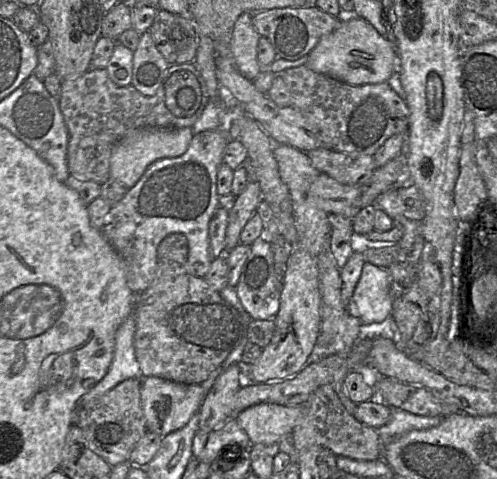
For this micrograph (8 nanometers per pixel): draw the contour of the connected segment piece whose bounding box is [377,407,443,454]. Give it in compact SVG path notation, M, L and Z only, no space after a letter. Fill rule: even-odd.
M390 407L390 408L392 413L390 421L384 426L377 429L382 440L382 454L383 454L383 444L391 442L395 438L398 438L402 434L411 430L423 430L436 427L441 423L443 419L442 416L422 416L414 414L399 407Z

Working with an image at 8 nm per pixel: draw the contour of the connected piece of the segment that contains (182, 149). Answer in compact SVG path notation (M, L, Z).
M133 128L115 145L110 157L110 177L132 188L150 164L162 158L181 156L186 152L193 137L192 128Z

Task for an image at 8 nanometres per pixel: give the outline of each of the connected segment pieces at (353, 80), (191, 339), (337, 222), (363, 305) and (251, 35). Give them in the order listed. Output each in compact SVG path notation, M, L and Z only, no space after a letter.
M355 15L346 16L342 24L324 36L307 56L305 65L314 72L353 86L387 82L396 69L396 51L388 38L382 37L369 22Z
M173 233L166 236L157 249L157 272L152 284L142 293L137 295L133 315L136 321L134 334L134 348L137 361L142 371L143 377L156 376L182 384L201 384L210 373L220 367L241 342L248 342L247 331L250 322L253 320L245 309L237 309L232 304L222 298L219 291L212 289L204 278L195 277L187 271L188 245L183 234Z
M329 214L329 220L332 228L329 249L337 267L342 269L354 252L351 245L354 234L352 219L344 215Z
M365 262L351 300L360 321L366 324L382 322L392 313L389 272L370 262Z
M250 12L240 14L236 19L229 36L229 53L233 63L236 69L251 81L254 80L262 70L257 59L257 45L260 35L252 25L252 15L253 13Z

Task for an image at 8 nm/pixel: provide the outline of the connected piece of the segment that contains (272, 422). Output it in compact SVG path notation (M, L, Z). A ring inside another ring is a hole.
M260 403L238 412L235 417L252 445L264 444L275 448L284 435L292 433L304 415L303 404Z

